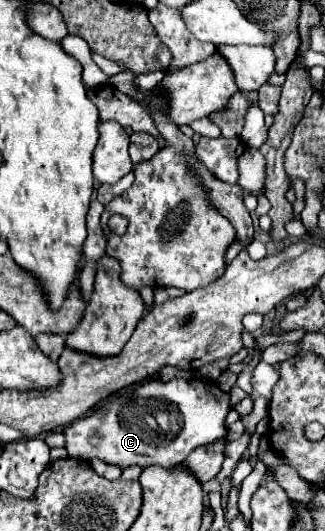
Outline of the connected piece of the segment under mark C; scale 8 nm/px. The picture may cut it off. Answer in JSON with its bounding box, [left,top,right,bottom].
[63,379,229,469]

